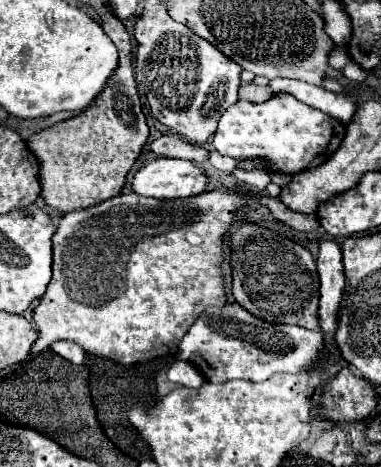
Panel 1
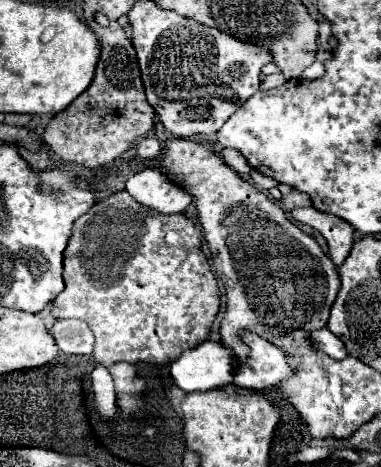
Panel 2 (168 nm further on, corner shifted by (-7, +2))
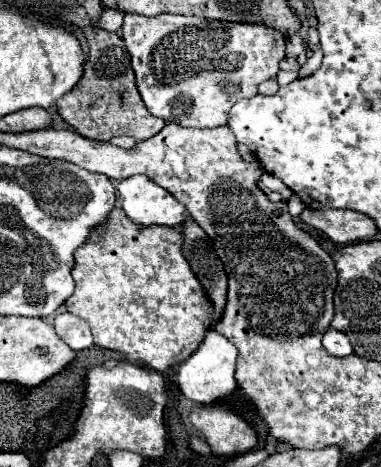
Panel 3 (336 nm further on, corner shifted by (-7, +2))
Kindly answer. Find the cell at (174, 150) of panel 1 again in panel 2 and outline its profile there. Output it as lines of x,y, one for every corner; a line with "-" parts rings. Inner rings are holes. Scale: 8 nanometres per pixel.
146,138
138,144
138,156
140,158
158,158
158,154
162,152
162,144
158,138

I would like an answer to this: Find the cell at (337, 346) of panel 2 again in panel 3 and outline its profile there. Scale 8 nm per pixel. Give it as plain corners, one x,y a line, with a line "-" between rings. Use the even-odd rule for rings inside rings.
328,328
328,332
324,334
324,348
328,350
328,354
340,356
340,358
350,356
354,352
348,336
344,336
344,332
338,332
334,328

